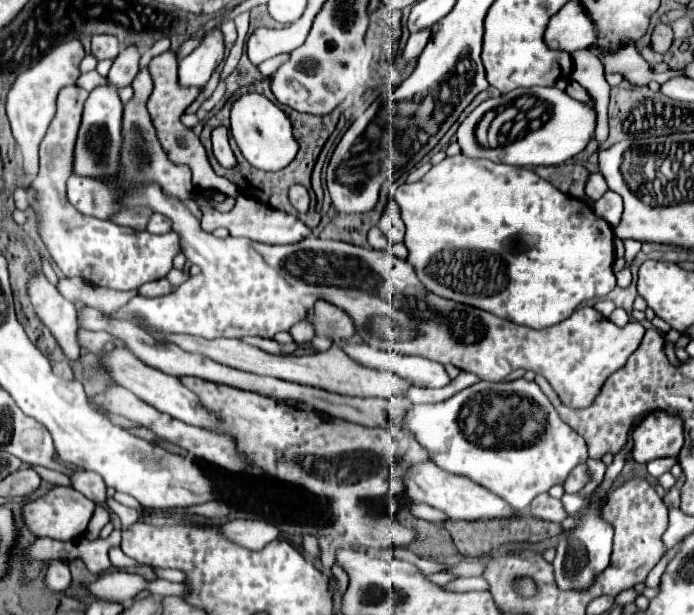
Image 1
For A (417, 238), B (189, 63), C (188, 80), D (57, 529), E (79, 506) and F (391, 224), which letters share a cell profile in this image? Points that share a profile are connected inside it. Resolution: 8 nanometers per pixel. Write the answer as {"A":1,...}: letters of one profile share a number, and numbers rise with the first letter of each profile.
{"A":1,"B":2,"C":2,"D":3,"E":3,"F":4}

